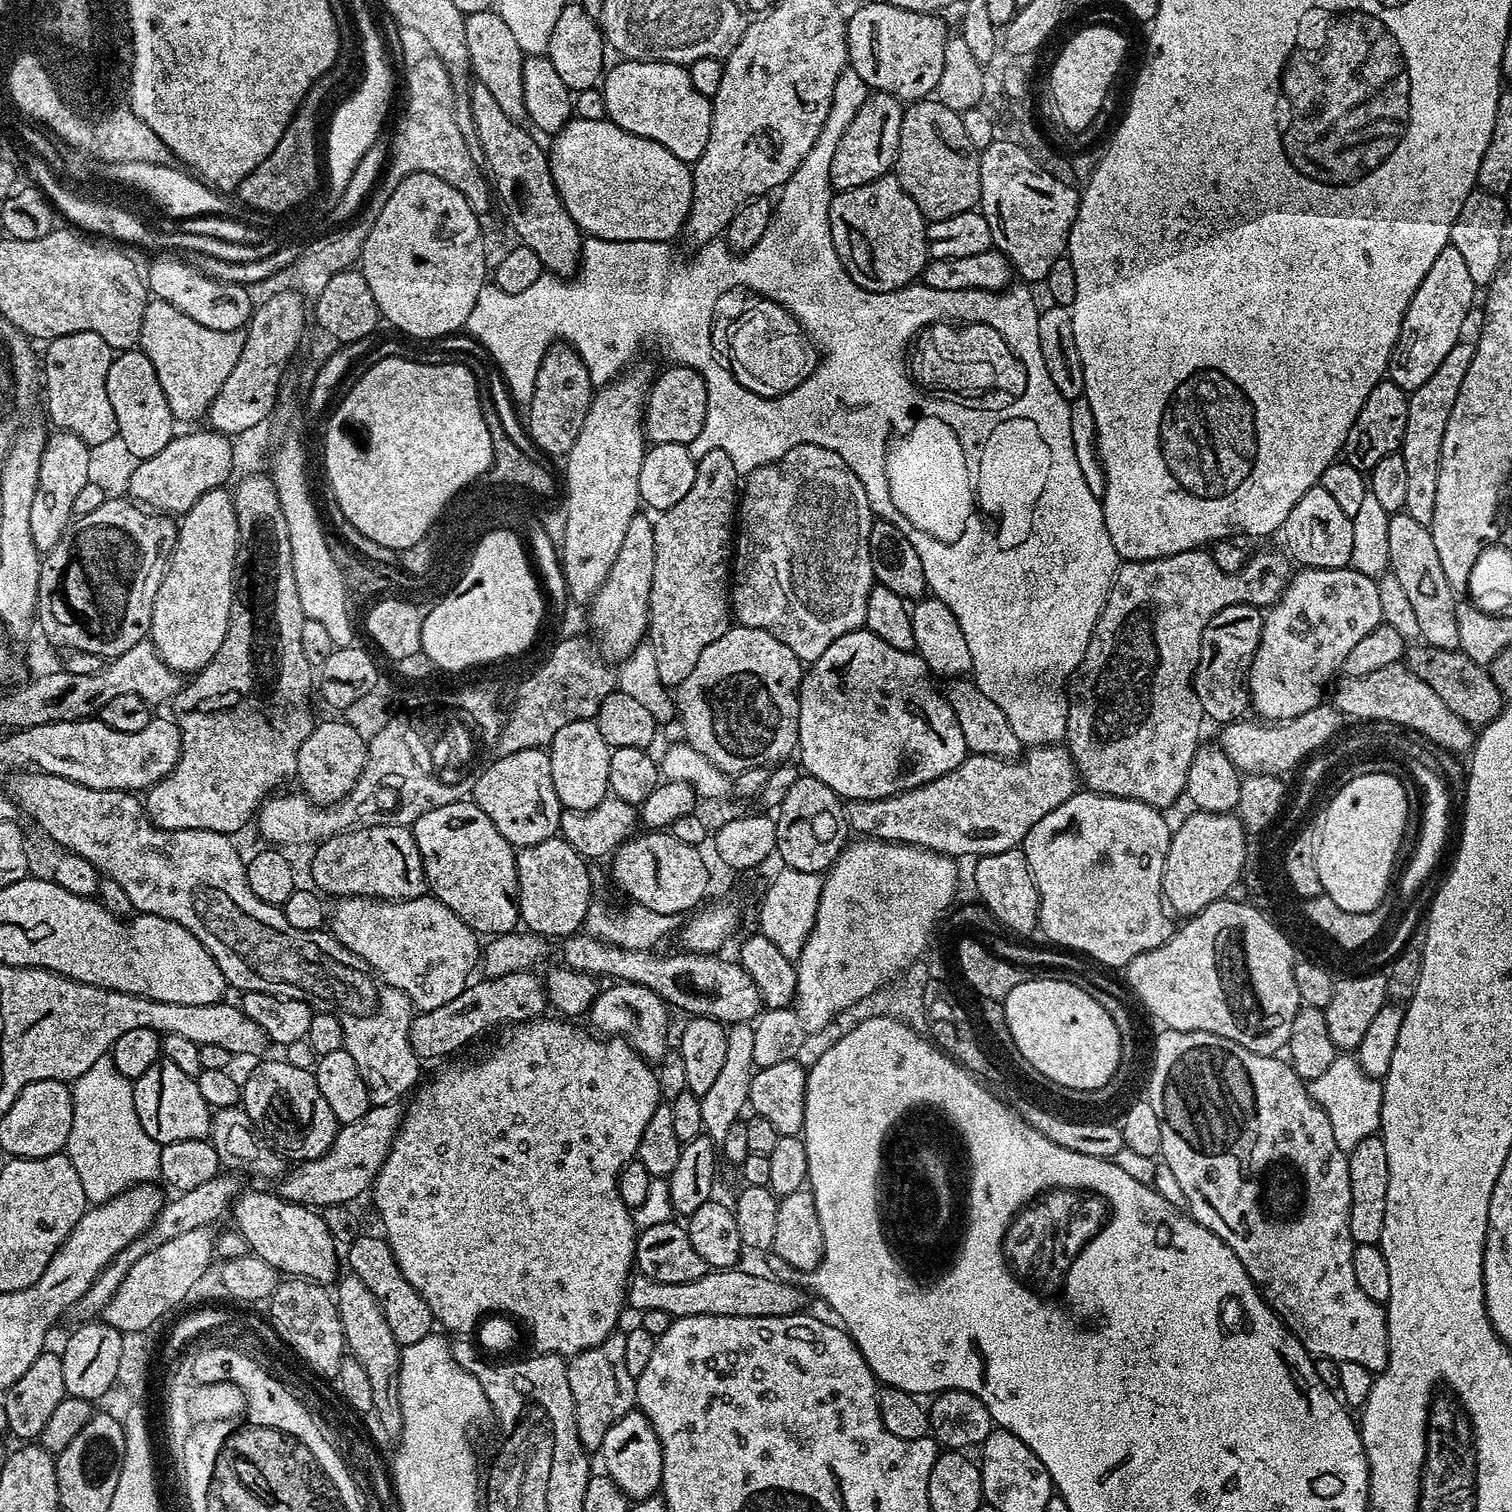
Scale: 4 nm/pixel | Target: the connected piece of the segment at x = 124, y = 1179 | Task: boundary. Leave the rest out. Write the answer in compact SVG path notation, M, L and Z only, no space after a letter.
M111 1055L98 1058L98 1062L94 1062L94 1066L90 1066L90 1070L86 1070L86 1074L82 1074L71 1085L73 1125L70 1126L66 1155L74 1170L78 1170L78 1178L82 1178L82 1190L89 1205L105 1204L133 1184L147 1184L159 1177L161 1145L154 1138L150 1138L150 1134L142 1130L142 1122L138 1122L132 1086L133 1081L126 1079L116 1069Z

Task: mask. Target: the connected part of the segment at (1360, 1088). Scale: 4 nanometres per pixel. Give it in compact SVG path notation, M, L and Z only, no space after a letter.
M1340 1054L1326 1070L1326 1074L1318 1074L1310 1084L1310 1095L1330 1118L1330 1126L1334 1130L1334 1142L1345 1154L1354 1150L1362 1138L1377 1135L1380 1126L1380 1111L1384 1097L1384 1085L1375 1076L1367 1076L1355 1055Z

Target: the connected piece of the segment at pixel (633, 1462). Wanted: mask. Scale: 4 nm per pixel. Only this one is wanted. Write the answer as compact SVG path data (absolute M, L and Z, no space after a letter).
M639 1410L627 1412L610 1430L606 1430L603 1471L623 1490L629 1501L644 1500L660 1492L662 1482L662 1446L652 1423Z

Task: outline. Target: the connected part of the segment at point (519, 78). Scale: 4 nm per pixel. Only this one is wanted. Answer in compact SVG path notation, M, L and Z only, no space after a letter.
M493 10L469 13L464 20L466 26L466 50L472 63L472 76L490 90L494 102L510 122L524 124L528 120L526 102L523 101L523 64L526 57L518 46L510 26Z

